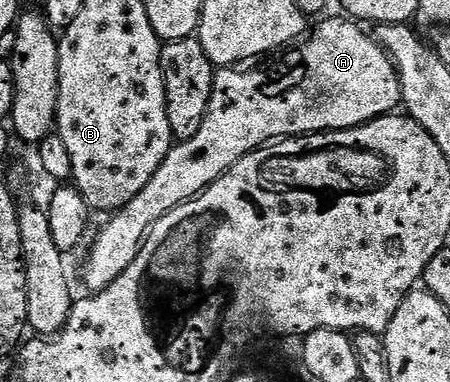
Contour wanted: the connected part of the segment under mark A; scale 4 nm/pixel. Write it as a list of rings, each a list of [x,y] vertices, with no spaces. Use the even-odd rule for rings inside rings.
[[[321,19],[317,28],[315,25],[306,38],[289,47],[279,57],[281,60],[269,68],[240,72],[244,70],[236,66],[224,66],[213,75],[208,113],[204,115],[202,126],[198,126],[198,134],[194,134],[194,138],[189,140],[173,143],[162,166],[154,170],[154,178],[150,178],[150,182],[146,182],[146,186],[142,186],[142,190],[138,190],[138,194],[134,194],[134,198],[126,202],[126,206],[111,213],[105,219],[108,221],[101,226],[100,233],[97,234],[96,241],[84,260],[84,284],[89,293],[101,292],[103,288],[114,283],[131,264],[141,259],[139,256],[142,256],[144,238],[152,224],[158,222],[158,218],[162,218],[180,204],[185,204],[187,200],[194,199],[202,189],[210,186],[222,174],[226,174],[226,170],[230,170],[230,166],[234,166],[234,162],[238,162],[246,154],[285,138],[310,136],[313,132],[337,132],[343,128],[357,128],[359,124],[369,124],[380,116],[395,113],[401,107],[400,79],[396,66],[392,57],[377,42],[375,35],[368,33],[367,36],[360,29],[363,27],[351,19],[328,19]]]

